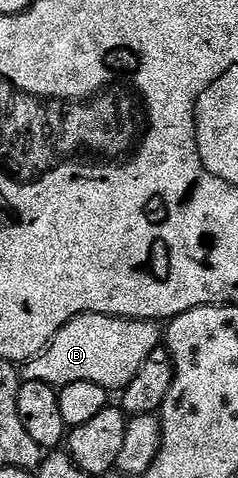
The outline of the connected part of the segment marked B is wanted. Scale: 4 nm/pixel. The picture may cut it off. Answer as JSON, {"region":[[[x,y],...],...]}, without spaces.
{"region":[[[84,313],[66,322],[38,356],[19,366],[20,379],[53,387],[85,381],[98,383],[98,387],[109,391],[123,391],[130,379],[138,375],[138,367],[142,367],[150,351],[161,348],[160,329],[161,326],[155,321]]]}

